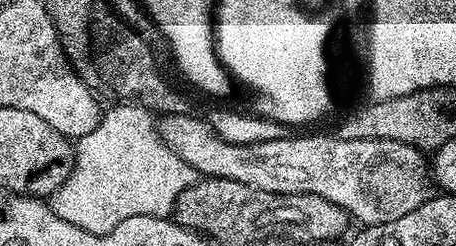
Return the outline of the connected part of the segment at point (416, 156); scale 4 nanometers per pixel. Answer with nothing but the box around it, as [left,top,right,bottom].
[160,113,432,226]

